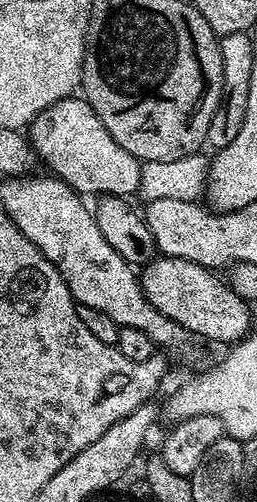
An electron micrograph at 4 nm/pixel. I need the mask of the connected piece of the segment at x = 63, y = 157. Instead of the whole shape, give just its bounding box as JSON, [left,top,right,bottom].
[27,96,142,198]

